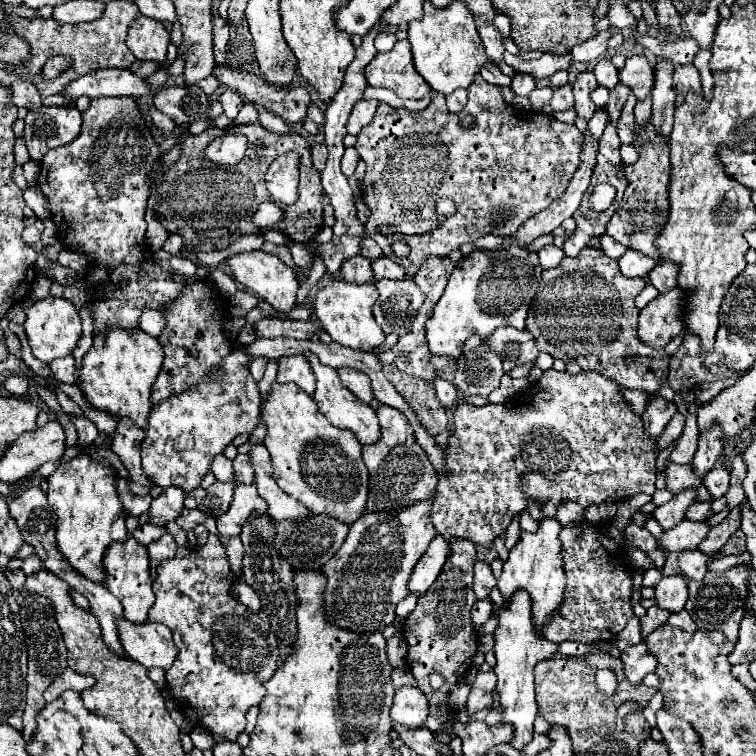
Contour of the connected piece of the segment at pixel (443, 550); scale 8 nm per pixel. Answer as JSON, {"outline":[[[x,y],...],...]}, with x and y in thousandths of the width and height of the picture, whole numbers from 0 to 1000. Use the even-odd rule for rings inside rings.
{"outline":[[[577,708],[571,713],[571,718],[566,721],[563,731],[556,737],[550,750],[545,753],[545,763],[540,769],[540,782],[542,784],[561,787],[569,779],[569,774],[582,761],[587,742],[593,739],[593,729],[595,729],[593,716],[585,708]]]}

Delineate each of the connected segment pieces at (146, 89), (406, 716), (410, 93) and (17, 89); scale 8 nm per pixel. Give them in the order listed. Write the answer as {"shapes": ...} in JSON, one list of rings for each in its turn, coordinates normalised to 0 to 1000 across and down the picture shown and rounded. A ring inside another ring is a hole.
{"shapes":[[[[135,91],[127,97],[116,97],[111,102],[103,102],[93,107],[85,115],[85,123],[79,123],[87,131],[103,131],[106,126],[114,126],[119,131],[143,126],[143,128],[159,128],[159,126],[177,126],[188,128],[196,126],[201,118],[193,110],[190,102],[183,102],[172,91]]],[[[550,909],[524,911],[519,940],[516,940],[516,948],[521,954],[526,954],[529,959],[540,959],[542,964],[550,964],[561,959],[566,943],[569,943],[566,925],[556,911]]],[[[526,54],[519,67],[500,70],[484,89],[484,104],[492,115],[519,118],[532,131],[561,131],[571,120],[545,86],[540,54]]],[[[19,107],[16,123],[19,123],[16,134],[19,134],[21,142],[50,144],[56,139],[56,128],[53,128],[50,118],[42,112],[42,107]]]]}

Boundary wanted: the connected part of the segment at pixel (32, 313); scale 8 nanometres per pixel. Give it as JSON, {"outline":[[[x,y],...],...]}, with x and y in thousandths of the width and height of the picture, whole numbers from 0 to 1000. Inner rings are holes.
{"outline":[[[61,393],[50,396],[37,411],[34,411],[34,443],[42,459],[42,470],[58,480],[69,480],[77,472],[95,470],[101,462],[106,446],[108,446],[108,427],[103,419],[101,406],[85,396],[85,393]]]}

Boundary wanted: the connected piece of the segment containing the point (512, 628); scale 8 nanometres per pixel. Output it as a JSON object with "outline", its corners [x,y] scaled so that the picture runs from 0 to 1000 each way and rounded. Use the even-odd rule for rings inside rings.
{"outline":[[[685,779],[672,795],[664,800],[653,800],[656,806],[651,813],[659,819],[659,829],[653,835],[653,864],[656,864],[656,882],[653,890],[659,896],[656,914],[661,917],[661,933],[667,935],[664,956],[680,959],[680,978],[677,988],[688,991],[698,980],[704,980],[706,951],[712,943],[709,919],[706,919],[706,880],[722,869],[730,869],[738,858],[735,851],[722,848],[720,843],[709,843],[704,829],[704,792],[693,779]]]}

